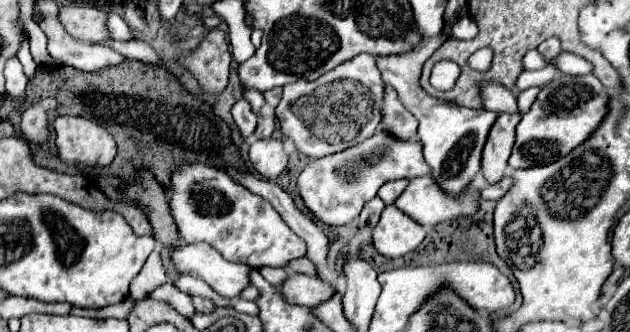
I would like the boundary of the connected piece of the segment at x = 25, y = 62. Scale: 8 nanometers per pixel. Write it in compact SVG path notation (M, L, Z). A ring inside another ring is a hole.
M26 38L24 44L22 44L22 50L20 50L20 54L18 54L18 60L20 60L22 68L24 68L24 76L30 80L30 78L36 74L36 64L34 64L34 60L32 60L32 56L30 56L28 38Z

